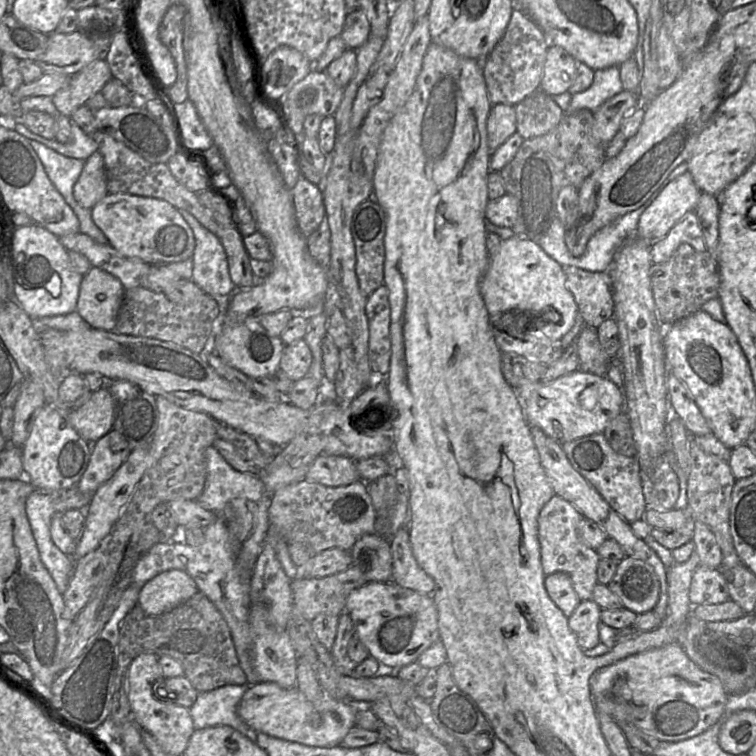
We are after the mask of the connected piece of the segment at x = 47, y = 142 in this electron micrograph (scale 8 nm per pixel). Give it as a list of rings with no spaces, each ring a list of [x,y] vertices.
[[[16,120],[14,130],[29,140],[38,141],[46,147],[64,155],[66,157],[86,161],[98,149],[98,144],[91,136],[85,134],[83,130],[71,120],[70,130],[72,141],[67,144],[58,142],[56,139],[46,139],[32,133],[27,127]]]

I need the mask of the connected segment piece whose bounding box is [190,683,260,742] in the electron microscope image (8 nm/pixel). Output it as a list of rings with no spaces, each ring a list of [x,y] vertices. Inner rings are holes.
[[[248,683],[245,685],[228,684],[210,691],[198,692],[196,701],[190,707],[190,715],[193,720],[194,729],[198,730],[207,727],[227,725],[238,730],[254,742],[256,737],[260,735],[260,732],[247,725],[240,718],[237,712],[238,704],[247,688],[249,688],[250,686],[251,685],[249,685]]]

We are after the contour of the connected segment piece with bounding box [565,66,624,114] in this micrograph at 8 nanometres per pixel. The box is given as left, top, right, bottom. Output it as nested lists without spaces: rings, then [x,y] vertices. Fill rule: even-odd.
[[[617,66],[595,70],[591,86],[584,92],[574,94],[565,113],[571,114],[587,109],[594,113],[604,102],[624,90]]]

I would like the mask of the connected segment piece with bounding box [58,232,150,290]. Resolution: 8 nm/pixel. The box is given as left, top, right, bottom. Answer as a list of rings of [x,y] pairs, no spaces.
[[[81,232],[58,238],[67,251],[75,251],[84,255],[92,267],[104,270],[116,277],[125,290],[140,287],[141,277],[144,276],[150,268],[150,264],[139,259],[127,258],[121,255],[110,244],[99,244],[88,235]]]

